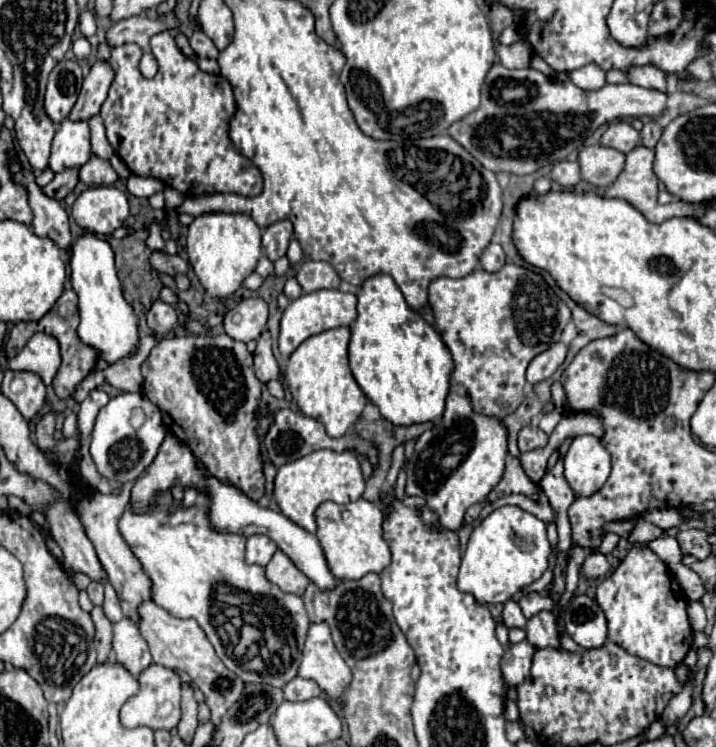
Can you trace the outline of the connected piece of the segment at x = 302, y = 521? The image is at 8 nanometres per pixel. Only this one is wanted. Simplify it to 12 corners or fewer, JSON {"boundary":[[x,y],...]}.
{"boundary":[[316,450],[278,468],[280,512],[316,532],[316,508],[354,502],[352,452]]}

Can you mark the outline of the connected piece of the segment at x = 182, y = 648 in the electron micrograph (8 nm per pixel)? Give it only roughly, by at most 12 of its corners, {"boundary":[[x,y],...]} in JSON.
{"boundary":[[152,600],[138,626],[154,662],[186,672],[218,730],[244,682],[214,654],[196,620]]}

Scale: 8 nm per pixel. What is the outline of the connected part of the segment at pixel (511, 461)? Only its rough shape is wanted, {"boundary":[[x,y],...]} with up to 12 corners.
{"boundary":[[506,456],[506,470],[486,502],[524,494],[540,502],[538,484],[530,480],[518,458]]}

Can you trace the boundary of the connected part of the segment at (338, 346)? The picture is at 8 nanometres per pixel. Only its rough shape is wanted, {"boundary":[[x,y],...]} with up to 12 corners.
{"boundary":[[350,328],[310,336],[284,378],[298,408],[344,436],[368,398],[348,366]]}

